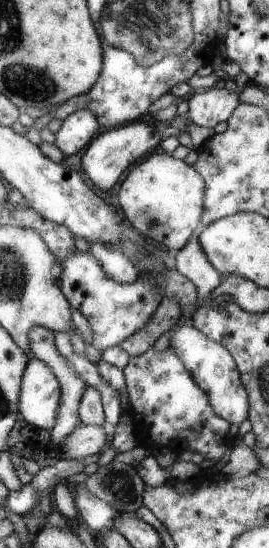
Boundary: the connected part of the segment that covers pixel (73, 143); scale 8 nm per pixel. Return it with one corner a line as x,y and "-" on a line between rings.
85,109
75,112
63,120
61,129
55,134
55,146
65,156
73,156
81,152
101,128
98,117

